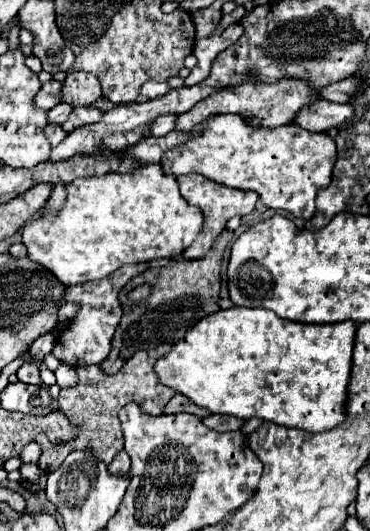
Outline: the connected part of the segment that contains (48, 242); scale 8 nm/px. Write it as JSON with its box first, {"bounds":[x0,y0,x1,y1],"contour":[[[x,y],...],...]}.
{"bounds":[21,165,203,287],"contour":[[[159,165],[137,167],[135,171],[121,175],[109,173],[103,177],[75,179],[65,185],[65,191],[67,197],[63,207],[59,211],[47,211],[39,219],[31,219],[23,225],[21,237],[27,247],[27,257],[47,267],[47,271],[51,271],[67,287],[103,279],[121,265],[149,263],[181,255],[203,227],[203,213],[199,213],[199,207],[191,207],[185,199],[181,199],[177,179],[173,175],[165,175]]]}

